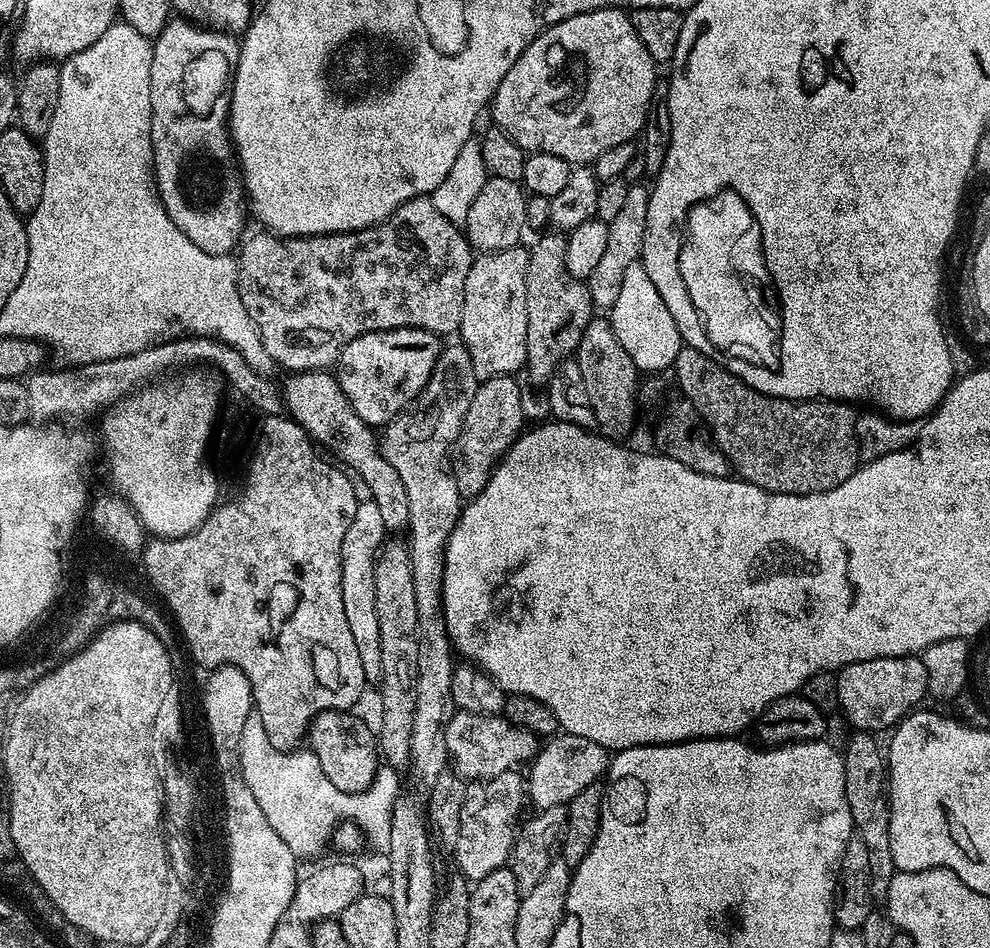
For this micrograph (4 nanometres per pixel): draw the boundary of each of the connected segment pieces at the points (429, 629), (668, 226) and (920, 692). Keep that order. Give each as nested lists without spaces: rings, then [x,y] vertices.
[[[463,342],[445,343],[440,349],[440,357],[434,366],[428,385],[422,389],[415,400],[404,411],[396,415],[382,432],[382,451],[384,457],[398,470],[398,478],[402,478],[402,486],[406,486],[406,498],[410,498],[410,518],[406,529],[406,543],[412,554],[412,577],[414,578],[414,602],[416,603],[416,631],[418,633],[418,706],[414,710],[414,734],[412,735],[411,767],[416,768],[420,776],[435,778],[445,771],[449,763],[448,747],[446,746],[446,726],[450,726],[450,718],[458,710],[452,697],[452,652],[454,645],[448,638],[448,627],[444,624],[444,599],[442,598],[442,582],[444,581],[444,547],[448,545],[450,534],[460,520],[462,497],[458,490],[454,471],[454,449],[460,433],[460,424],[466,418],[466,410],[470,410],[470,402],[474,402],[474,394],[478,387],[478,377],[474,370],[474,362]]]
[[[646,216],[646,234],[642,238],[642,250],[638,262],[646,270],[650,282],[654,282],[662,302],[666,302],[666,310],[670,310],[670,318],[674,318],[674,326],[678,326],[681,341],[689,348],[704,352],[709,347],[708,335],[704,324],[700,321],[700,315],[694,302],[690,302],[686,282],[682,282],[682,274],[680,273],[681,243],[682,225],[676,221],[676,218]]]
[[[919,655],[894,658],[870,658],[866,662],[854,662],[835,673],[838,682],[839,711],[862,732],[880,734],[883,728],[895,729],[910,712],[921,707],[924,696],[929,695],[928,675]]]

